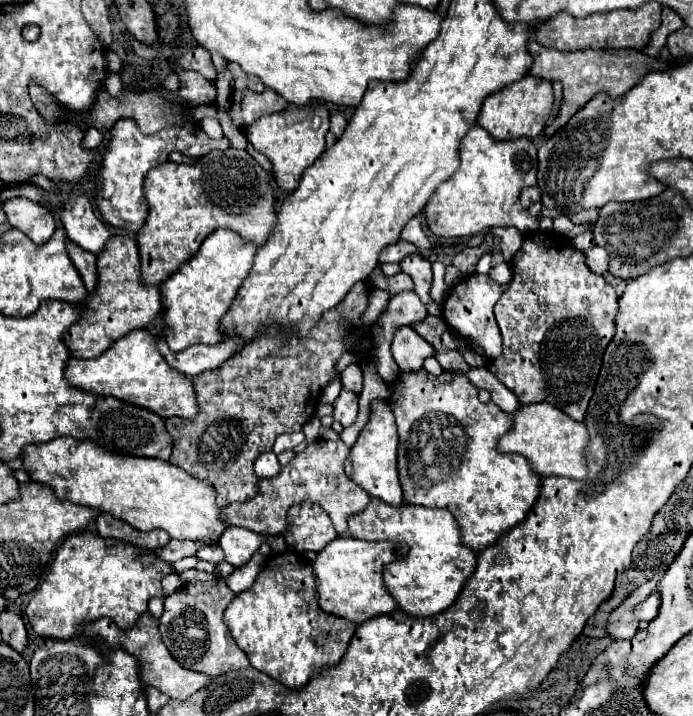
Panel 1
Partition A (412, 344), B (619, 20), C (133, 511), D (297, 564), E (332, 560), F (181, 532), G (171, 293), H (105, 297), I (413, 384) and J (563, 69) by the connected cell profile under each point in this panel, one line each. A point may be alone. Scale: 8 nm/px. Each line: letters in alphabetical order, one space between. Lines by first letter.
A
B
C F
D
E
G
H
I
J

